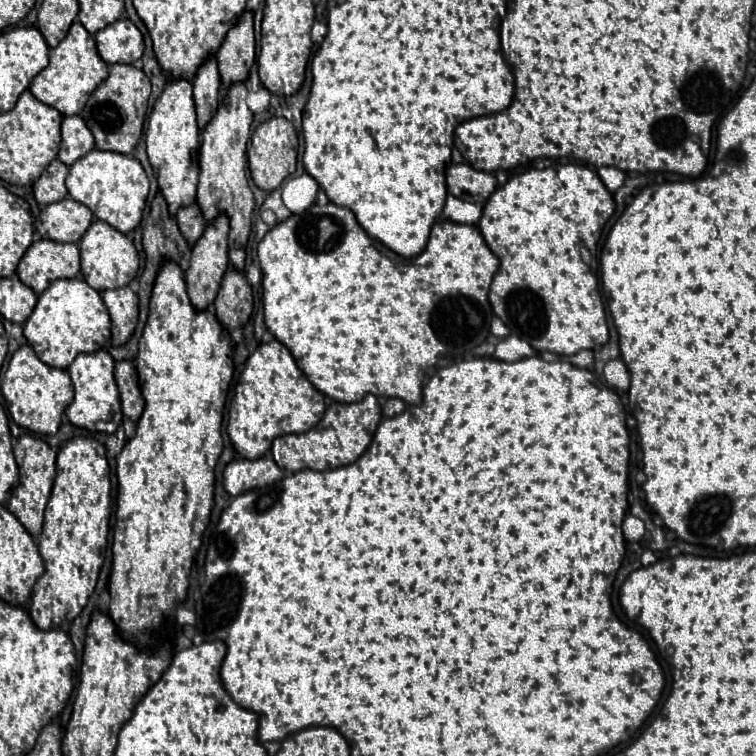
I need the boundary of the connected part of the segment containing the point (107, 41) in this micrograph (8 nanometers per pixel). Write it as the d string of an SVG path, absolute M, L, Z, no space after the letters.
M128 18L108 24L94 38L102 60L108 64L132 64L144 52L142 34Z

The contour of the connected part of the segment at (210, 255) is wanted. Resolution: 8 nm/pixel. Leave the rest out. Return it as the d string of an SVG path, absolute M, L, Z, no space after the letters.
M218 214L192 246L190 266L186 270L186 284L188 284L188 296L198 310L206 310L214 302L222 276L228 270L228 230L230 230L228 216Z

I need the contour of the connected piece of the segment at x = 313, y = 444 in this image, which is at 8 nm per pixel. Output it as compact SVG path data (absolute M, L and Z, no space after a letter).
M372 394L366 396L358 404L334 402L326 408L324 418L318 422L318 428L312 428L304 434L286 434L286 436L276 438L272 444L274 462L280 468L290 470L290 472L298 472L304 468L324 472L324 470L332 470L332 468L352 464L370 446L380 420L382 420L380 406L378 406L376 396L372 396Z

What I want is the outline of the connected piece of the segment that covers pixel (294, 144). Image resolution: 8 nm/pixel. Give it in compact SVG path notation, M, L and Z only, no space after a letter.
M274 116L274 118L262 122L254 130L252 146L248 150L248 164L250 164L250 174L252 174L254 184L266 192L276 190L286 176L294 174L296 156L298 156L298 136L296 136L292 122L288 122L282 116Z

